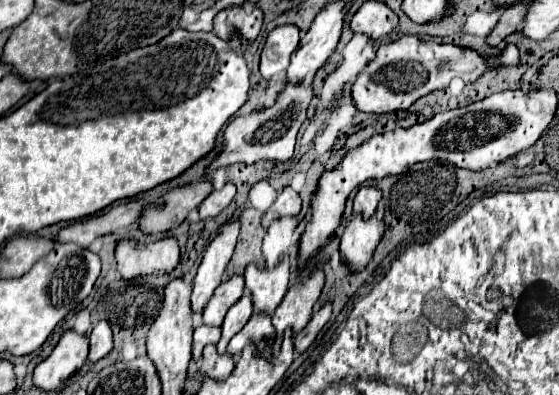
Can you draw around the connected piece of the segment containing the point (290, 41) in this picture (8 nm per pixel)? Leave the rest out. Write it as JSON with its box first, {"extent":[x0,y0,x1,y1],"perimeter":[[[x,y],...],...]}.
{"extent":[260,25,300,81],"perimeter":[[[280,25],[274,31],[270,31],[266,45],[262,49],[262,61],[260,61],[260,73],[266,81],[286,71],[290,63],[290,55],[296,51],[300,41],[298,33],[300,31],[296,25]]]}

